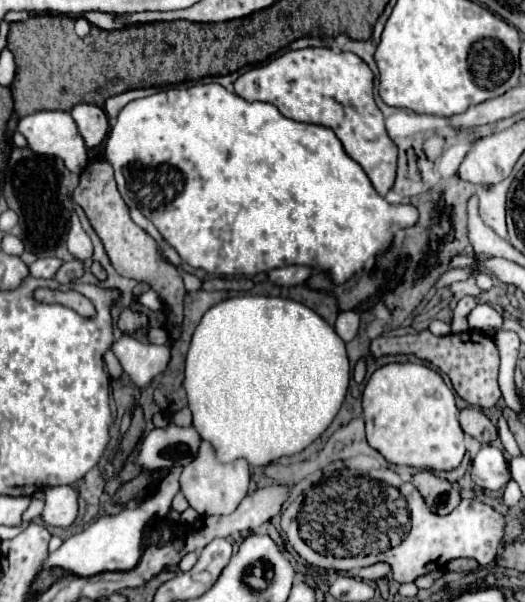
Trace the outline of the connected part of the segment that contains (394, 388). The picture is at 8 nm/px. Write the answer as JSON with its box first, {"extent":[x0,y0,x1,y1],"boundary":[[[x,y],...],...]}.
{"extent":[363,363,465,471],"boundary":[[[387,363],[379,367],[363,391],[363,417],[369,445],[389,463],[449,471],[465,455],[453,391],[431,367],[419,363]]]}

